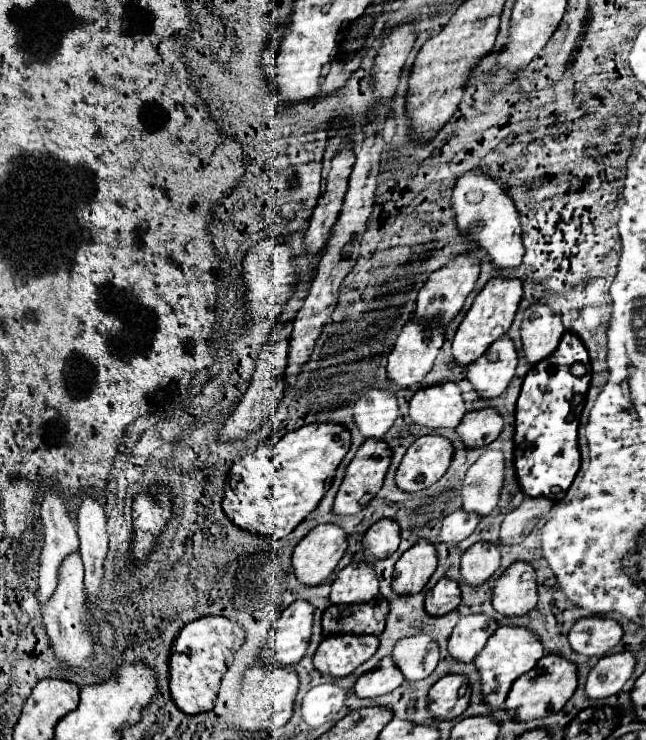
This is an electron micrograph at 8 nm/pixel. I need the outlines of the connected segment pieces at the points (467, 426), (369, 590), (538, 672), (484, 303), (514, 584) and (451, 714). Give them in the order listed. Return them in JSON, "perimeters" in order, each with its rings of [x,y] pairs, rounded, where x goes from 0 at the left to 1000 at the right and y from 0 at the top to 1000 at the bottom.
{"perimeters":[[[[748,553],[723,558],[707,574],[707,588],[720,596],[723,607],[748,607],[769,593],[776,585],[779,566],[766,553]]],[[[565,758],[553,764],[537,764],[525,772],[522,782],[512,788],[512,815],[519,818],[546,818],[565,815],[584,807],[587,785],[577,766]]],[[[844,885],[831,893],[831,899],[819,909],[807,912],[794,923],[794,928],[791,928],[791,934],[782,945],[782,961],[800,977],[819,977],[819,974],[828,974],[828,972],[844,972],[844,969],[872,958],[872,953],[887,939],[890,928],[893,928],[890,899],[868,891],[865,885]]],[[[760,377],[741,393],[741,399],[735,401],[729,418],[723,420],[720,431],[714,434],[714,439],[701,455],[701,464],[698,464],[701,485],[714,496],[723,496],[729,488],[741,485],[763,461],[769,461],[776,453],[785,450],[785,445],[797,428],[797,420],[803,415],[807,399],[810,399],[810,391],[807,391],[803,377]]],[[[794,761],[763,793],[763,823],[782,834],[807,834],[831,818],[831,788],[822,764]]],[[[689,912],[664,931],[664,964],[670,964],[676,974],[704,972],[723,958],[726,942],[729,934],[720,915]]]]}

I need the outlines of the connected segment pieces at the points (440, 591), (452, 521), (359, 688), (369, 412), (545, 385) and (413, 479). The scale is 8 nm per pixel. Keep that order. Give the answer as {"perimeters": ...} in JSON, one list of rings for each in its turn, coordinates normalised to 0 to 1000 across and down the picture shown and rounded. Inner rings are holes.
{"perimeters":[[[[683,782],[670,796],[661,799],[658,804],[658,826],[667,834],[683,834],[701,826],[714,812],[714,801],[704,785],[698,782]]],[[[704,691],[689,699],[683,718],[680,718],[680,731],[692,739],[704,739],[735,718],[738,707],[741,707],[741,696]]],[[[599,885],[599,888],[593,888],[593,893],[587,896],[584,904],[568,907],[553,918],[546,936],[559,945],[562,942],[587,942],[587,939],[596,939],[596,936],[615,931],[624,920],[627,920],[627,915],[618,909],[608,891]]],[[[571,528],[546,550],[546,569],[565,593],[593,593],[615,564],[615,536],[608,528]]],[[[875,450],[868,466],[844,488],[813,507],[797,558],[797,639],[816,672],[865,677],[896,636],[893,577],[915,512],[915,491],[906,466],[887,450]]],[[[649,591],[627,612],[611,653],[627,666],[649,666],[680,650],[701,618],[701,601],[689,591]]]]}

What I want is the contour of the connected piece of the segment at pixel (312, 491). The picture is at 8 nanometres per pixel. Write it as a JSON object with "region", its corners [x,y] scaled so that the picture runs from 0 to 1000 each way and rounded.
{"region":[[[515,572],[472,574],[444,585],[426,600],[416,595],[401,599],[354,634],[345,666],[348,696],[370,715],[382,715],[385,720],[426,728],[444,726],[491,685],[540,601],[540,582]]]}

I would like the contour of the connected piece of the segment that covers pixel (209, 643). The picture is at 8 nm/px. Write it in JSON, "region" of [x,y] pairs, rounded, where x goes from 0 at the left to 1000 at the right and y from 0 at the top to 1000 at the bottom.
{"region":[[[311,834],[289,842],[271,861],[262,896],[262,931],[268,950],[289,966],[305,966],[330,958],[345,907],[354,901],[361,882],[376,869],[376,850],[348,834]]]}

